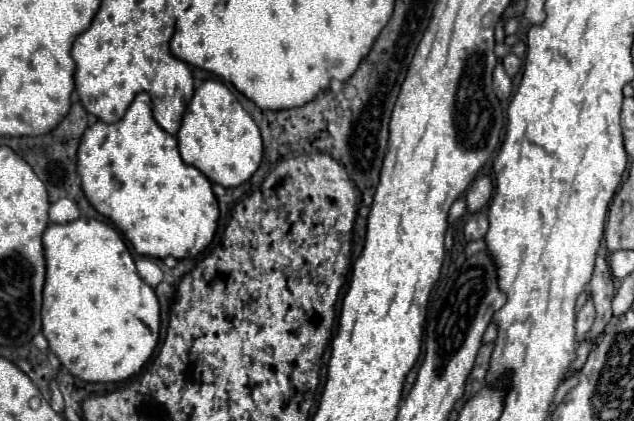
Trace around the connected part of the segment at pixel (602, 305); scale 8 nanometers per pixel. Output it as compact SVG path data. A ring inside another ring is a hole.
M603 256L595 258L595 272L593 272L593 278L589 282L589 290L591 290L591 296L593 296L597 316L595 316L595 324L593 324L591 332L587 334L587 340L597 338L613 316L611 300L613 300L613 290L615 288L613 288L613 278L611 278L607 260Z

